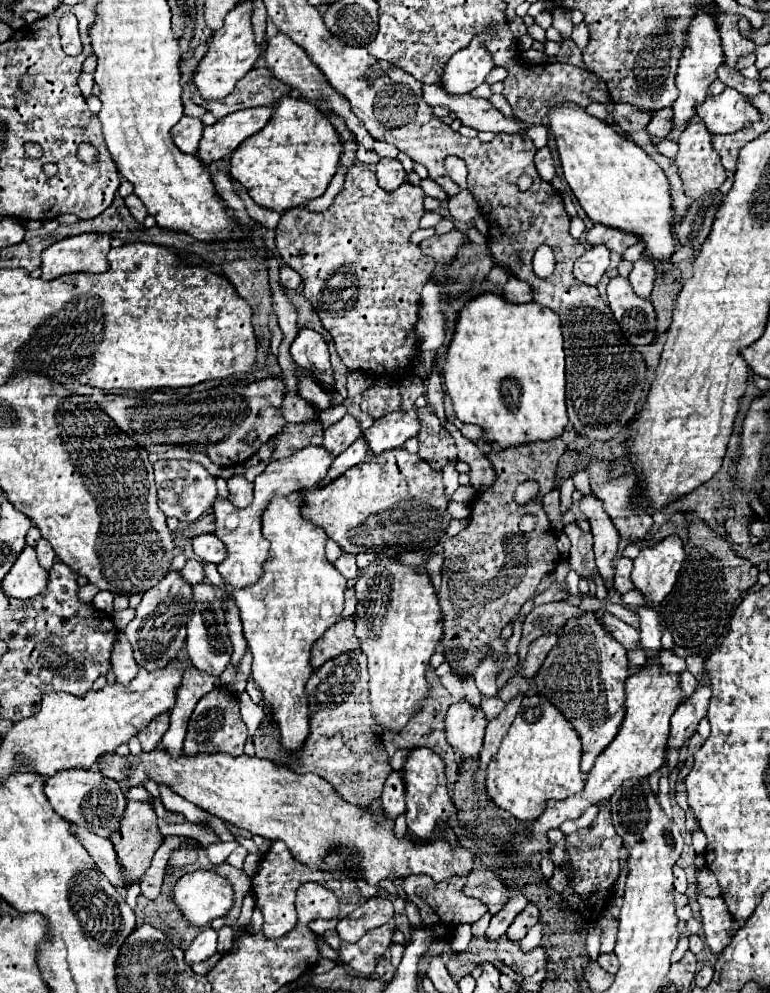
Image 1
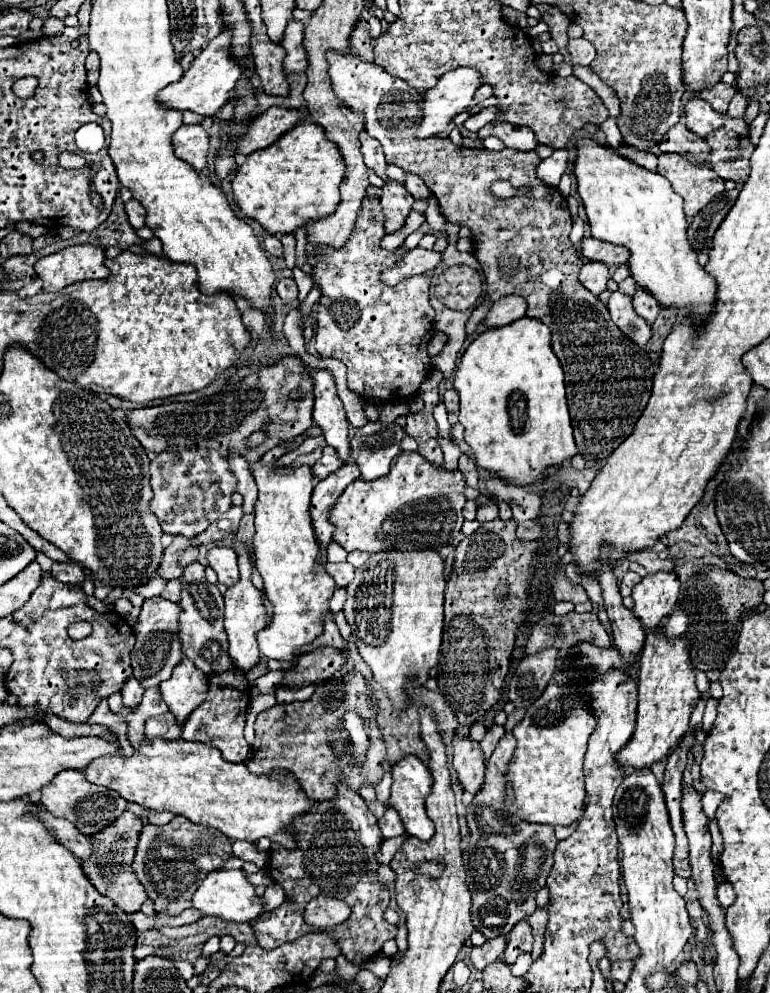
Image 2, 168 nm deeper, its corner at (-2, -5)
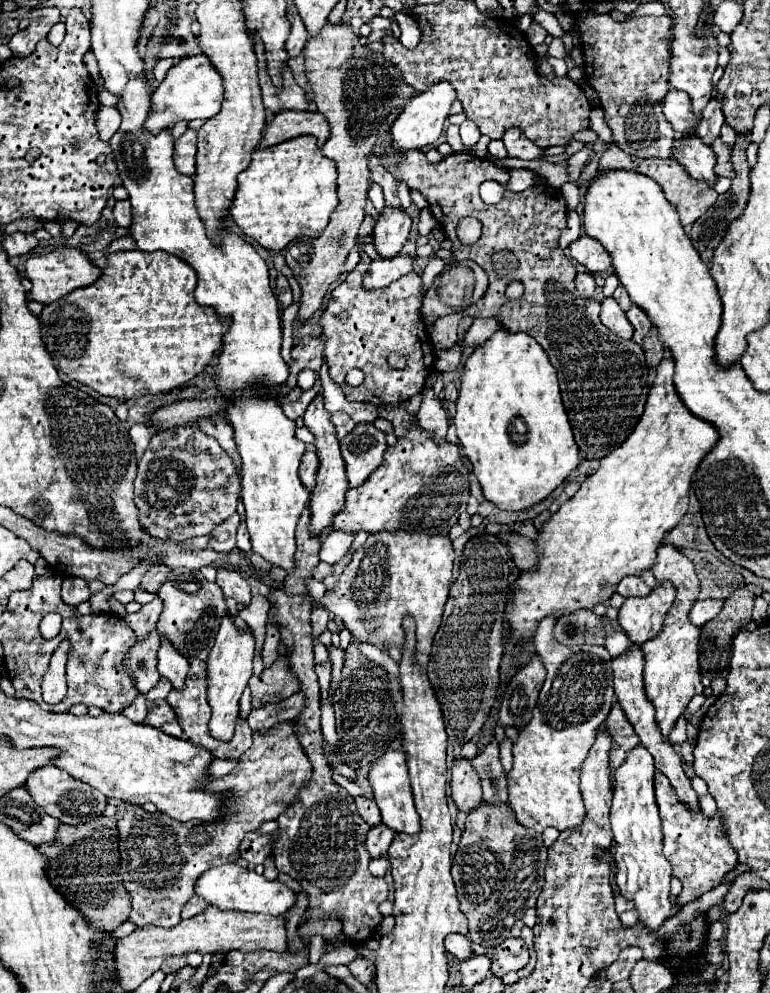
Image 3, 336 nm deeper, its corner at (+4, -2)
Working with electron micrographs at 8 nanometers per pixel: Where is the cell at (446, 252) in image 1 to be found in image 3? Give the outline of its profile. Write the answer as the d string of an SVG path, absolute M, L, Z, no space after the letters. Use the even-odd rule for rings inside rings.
M399 253L391 259L377 259L369 265L369 271L365 275L365 287L367 289L383 289L397 281L401 275L407 275L413 271L415 257L407 253Z

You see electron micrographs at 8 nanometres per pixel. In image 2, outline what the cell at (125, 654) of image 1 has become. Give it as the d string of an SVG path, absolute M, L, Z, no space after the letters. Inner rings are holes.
M129 678L129 680L125 682L123 690L121 690L123 704L125 704L127 708L137 708L139 702L141 702L141 698L143 698L143 692L145 692L145 688L143 688L139 682L135 682L135 678Z

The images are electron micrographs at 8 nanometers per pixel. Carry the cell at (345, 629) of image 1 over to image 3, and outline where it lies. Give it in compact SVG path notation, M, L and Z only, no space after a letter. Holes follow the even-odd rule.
M281 655L261 677L249 679L251 703L253 707L263 707L265 703L277 703L299 691L299 679L293 675L289 657Z

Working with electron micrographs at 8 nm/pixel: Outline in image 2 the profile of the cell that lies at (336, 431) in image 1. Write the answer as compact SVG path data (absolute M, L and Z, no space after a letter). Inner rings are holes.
M325 446L325 448L323 448L323 456L319 458L319 464L313 466L313 474L315 474L319 480L323 480L323 478L327 478L329 474L333 474L333 472L339 470L339 468L341 468L341 460L339 460L335 448Z

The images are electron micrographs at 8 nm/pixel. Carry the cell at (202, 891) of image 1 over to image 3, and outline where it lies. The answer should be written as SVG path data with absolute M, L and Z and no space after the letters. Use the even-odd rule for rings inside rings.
M235 863L213 867L201 875L201 879L195 885L195 893L203 897L209 905L221 909L221 911L247 911L247 913L265 913L265 915L283 915L293 903L295 893L285 887L279 881L269 881L263 875L257 875L255 871L249 871L245 867L239 867Z

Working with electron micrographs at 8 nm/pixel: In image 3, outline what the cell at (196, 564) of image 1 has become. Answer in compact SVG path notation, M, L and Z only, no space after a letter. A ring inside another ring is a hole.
M155 595L155 599L151 603L143 605L141 611L127 613L123 619L137 633L137 639L143 639L149 631L155 629L155 623L157 623L161 611L163 611L163 601L159 595Z

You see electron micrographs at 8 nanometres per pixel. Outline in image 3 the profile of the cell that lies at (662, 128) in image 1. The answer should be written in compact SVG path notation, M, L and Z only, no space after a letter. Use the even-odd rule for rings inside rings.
M687 135L687 137L675 139L673 157L683 167L687 167L689 175L693 175L695 179L703 179L709 185L715 185L715 179L717 179L717 175L713 173L715 155L713 155L711 147L701 141L701 137Z

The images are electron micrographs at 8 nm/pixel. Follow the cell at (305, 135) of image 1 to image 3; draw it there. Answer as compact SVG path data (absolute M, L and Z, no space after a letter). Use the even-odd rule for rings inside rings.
M299 135L295 139L287 139L285 143L267 147L263 151L251 153L251 163L245 171L237 175L237 191L231 203L231 217L243 229L245 235L253 237L259 245L271 251L285 249L295 237L317 237L325 231L329 223L329 215L337 207L337 169L335 163L321 155L317 147L317 139L311 135Z

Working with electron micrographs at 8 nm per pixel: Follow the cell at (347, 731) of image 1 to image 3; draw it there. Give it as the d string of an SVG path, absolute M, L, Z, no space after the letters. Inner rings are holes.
M281 721L275 727L267 731L253 733L253 745L237 759L237 765L231 773L215 779L207 785L207 791L213 793L233 793L231 803L227 805L227 813L223 821L215 823L179 823L173 817L165 813L147 813L141 807L135 805L119 805L117 807L117 827L119 827L119 851L121 851L121 879L125 883L125 889L129 891L133 899L131 909L131 921L137 925L159 925L159 927L173 927L181 921L179 913L183 905L193 895L195 881L211 867L233 863L239 859L239 843L245 837L245 833L255 831L263 821L277 819L291 803L297 801L297 795L301 789L305 789L311 781L313 767L307 765L309 757L303 751L303 745L293 729L293 721Z

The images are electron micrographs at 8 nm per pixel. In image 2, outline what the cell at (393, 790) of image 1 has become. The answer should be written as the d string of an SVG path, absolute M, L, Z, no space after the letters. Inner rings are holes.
M387 808L385 816L379 820L379 828L381 828L381 836L383 836L383 840L405 834L405 828L403 828L403 822L401 822L399 814L397 814L395 810L391 810L391 808Z

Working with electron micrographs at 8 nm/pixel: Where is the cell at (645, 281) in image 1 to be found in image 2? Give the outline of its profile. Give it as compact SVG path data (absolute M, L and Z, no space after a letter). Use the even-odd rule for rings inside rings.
M637 288L635 296L633 296L633 308L635 312L647 322L647 324L653 324L657 314L659 314L659 304L657 300L643 288Z

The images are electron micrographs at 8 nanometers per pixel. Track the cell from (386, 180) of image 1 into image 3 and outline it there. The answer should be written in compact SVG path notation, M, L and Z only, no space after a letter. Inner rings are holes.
M383 207L373 229L373 245L381 257L391 257L401 251L409 237L411 217L401 207Z

